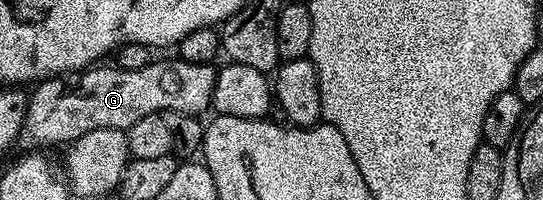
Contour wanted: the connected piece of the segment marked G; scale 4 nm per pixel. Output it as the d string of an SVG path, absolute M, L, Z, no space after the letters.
M173 57L173 59L164 59L161 63L155 63L155 61L149 61L143 65L137 65L133 68L126 67L123 65L117 65L117 67L100 67L104 65L93 65L83 72L79 76L80 79L80 91L68 91L64 95L64 79L60 77L53 77L37 82L35 86L31 88L30 94L28 95L28 112L24 118L24 128L20 130L19 142L25 143L25 148L32 149L48 149L44 147L50 147L54 143L64 143L63 145L71 144L73 141L81 139L86 133L90 133L94 129L99 127L113 127L122 132L127 132L130 125L134 125L134 121L139 121L140 118L146 117L147 115L154 115L157 113L163 113L166 111L181 111L187 115L199 116L200 111L208 111L212 106L212 94L214 93L214 85L216 84L216 73L217 68L212 63L191 63L185 59L179 57Z

